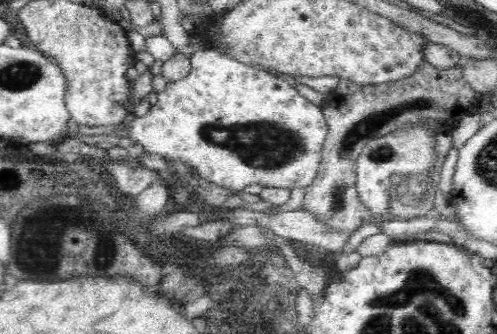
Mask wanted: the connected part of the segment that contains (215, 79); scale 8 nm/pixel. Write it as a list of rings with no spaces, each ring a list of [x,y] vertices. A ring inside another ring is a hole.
[[[205,48],[194,52],[191,56],[190,74],[186,78],[182,78],[182,80],[169,83],[161,93],[158,93],[157,102],[151,106],[143,117],[131,115],[126,126],[124,126],[124,130],[122,130],[126,133],[126,136],[138,144],[142,144],[147,152],[160,154],[165,158],[166,162],[174,161],[177,164],[180,162],[184,165],[189,164],[196,170],[198,176],[224,188],[243,190],[244,186],[250,186],[250,184],[262,184],[266,188],[272,186],[272,188],[294,190],[294,188],[312,186],[314,179],[320,174],[322,148],[325,147],[325,138],[329,134],[329,128],[322,115],[321,106],[316,106],[308,101],[298,93],[296,87],[292,87],[286,80],[272,76],[269,72],[260,71],[256,67],[238,63],[238,61],[230,59],[230,57],[218,55],[216,51]]]

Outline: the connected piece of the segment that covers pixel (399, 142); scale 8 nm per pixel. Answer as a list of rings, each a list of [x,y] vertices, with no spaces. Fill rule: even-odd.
[[[409,127],[407,130],[398,130],[396,134],[380,136],[366,144],[357,160],[357,182],[359,200],[364,203],[367,212],[385,215],[389,213],[390,190],[396,180],[412,173],[426,173],[430,175],[436,166],[437,152],[431,136],[426,130],[419,127]]]

